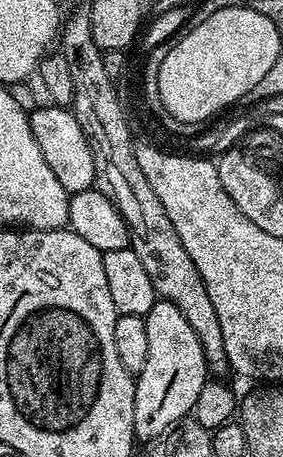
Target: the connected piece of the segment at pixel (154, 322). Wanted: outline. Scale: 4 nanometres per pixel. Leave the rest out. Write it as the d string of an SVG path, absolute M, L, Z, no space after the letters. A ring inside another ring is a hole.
M158 300L144 319L147 324L147 364L143 364L143 372L135 378L135 435L138 439L148 440L192 415L195 399L207 380L207 367L197 334L175 304Z

